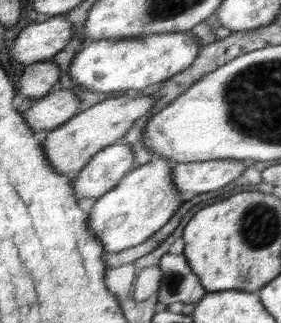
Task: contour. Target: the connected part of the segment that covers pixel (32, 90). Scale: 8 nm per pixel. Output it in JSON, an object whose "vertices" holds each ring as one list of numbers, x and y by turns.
{"vertices":[[54,60,36,62,26,66,16,90,17,97,21,100,38,100,61,80,61,71,58,63]]}

